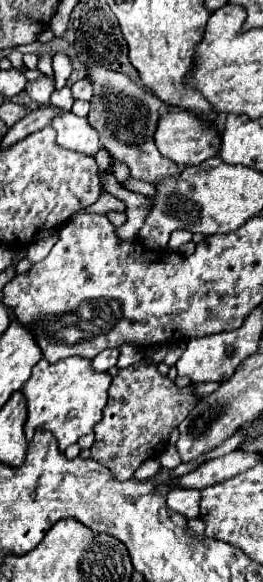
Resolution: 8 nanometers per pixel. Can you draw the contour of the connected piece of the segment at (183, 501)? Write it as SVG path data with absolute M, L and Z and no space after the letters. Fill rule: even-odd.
M174 484L174 488L170 490L170 496L166 496L168 500L168 508L184 514L186 518L196 518L200 516L198 504L200 504L200 492L198 490L190 490L190 488L180 488L178 484Z

